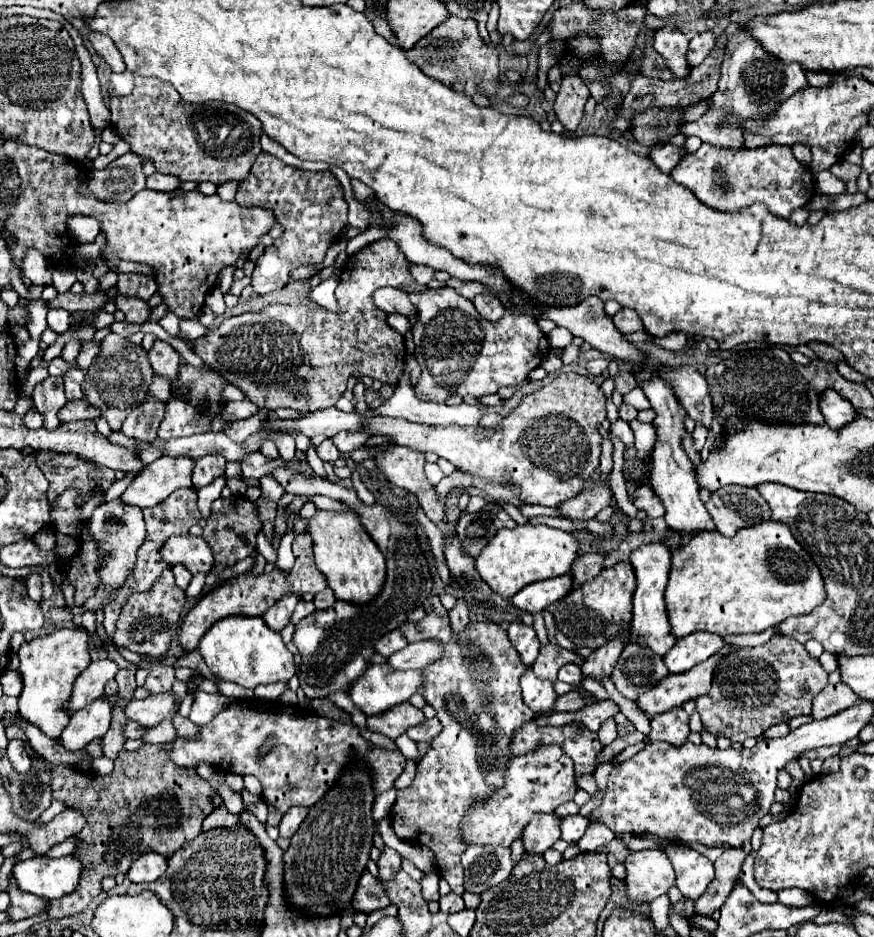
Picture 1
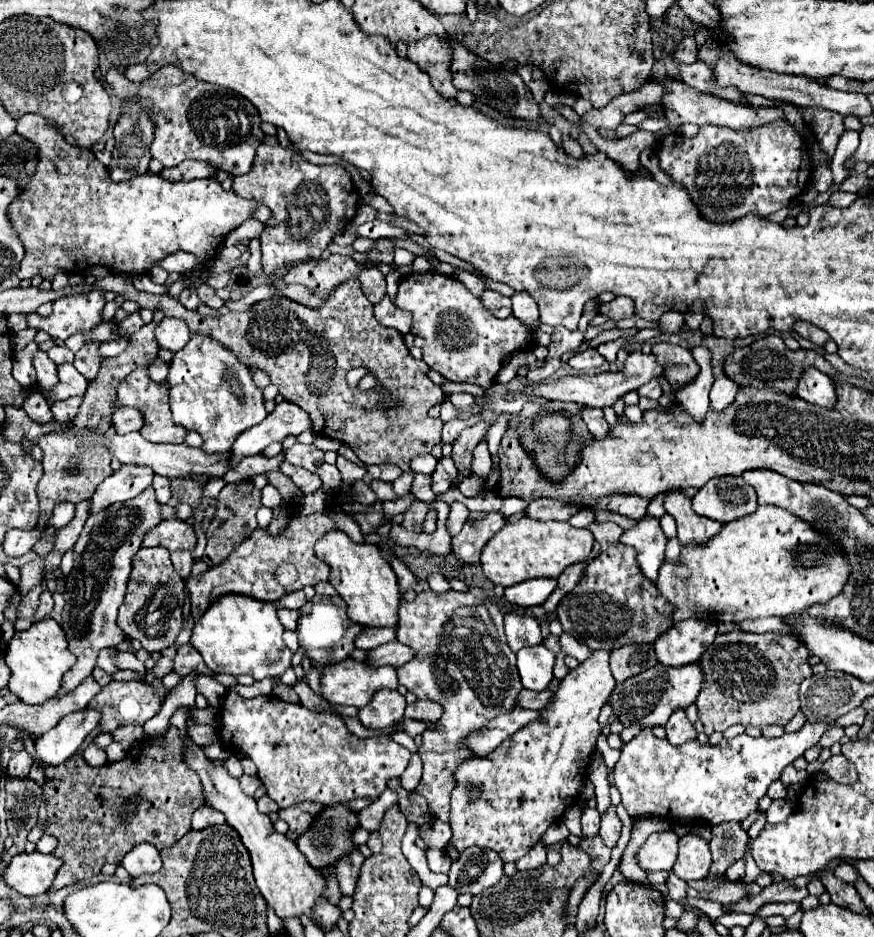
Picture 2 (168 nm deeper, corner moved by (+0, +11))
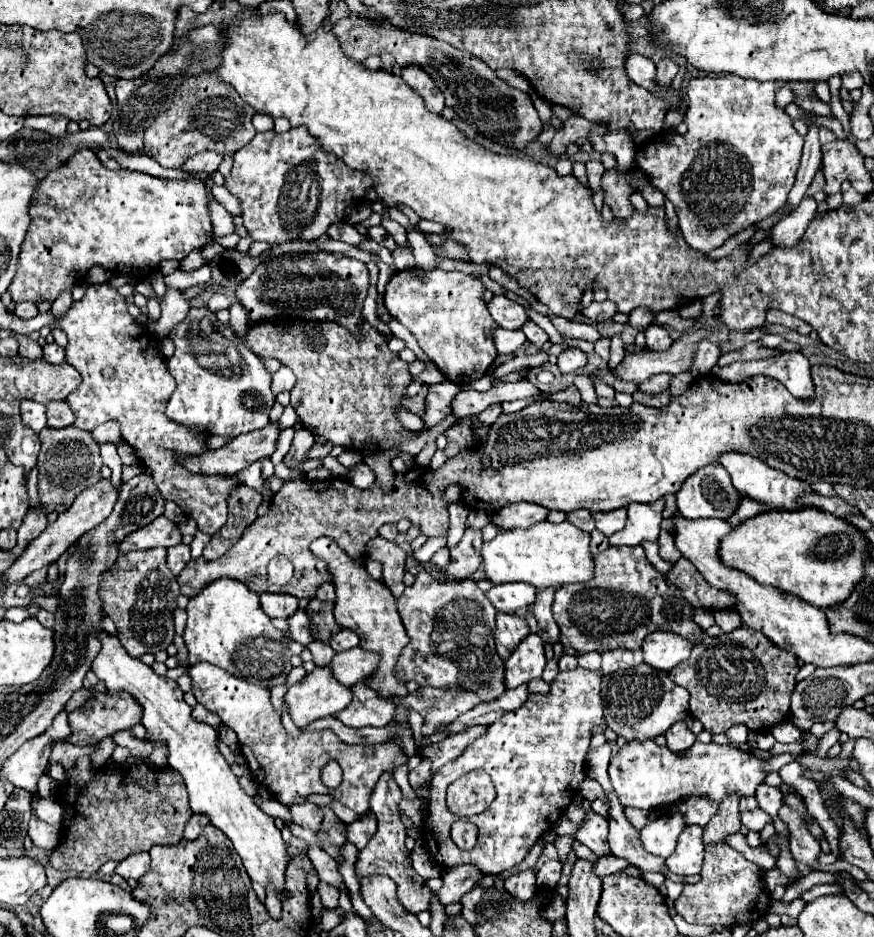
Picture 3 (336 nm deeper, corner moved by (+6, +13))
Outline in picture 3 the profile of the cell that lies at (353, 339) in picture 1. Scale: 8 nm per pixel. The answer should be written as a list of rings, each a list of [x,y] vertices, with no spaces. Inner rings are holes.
[[[286,320],[286,322],[262,322],[262,326],[250,326],[244,340],[260,358],[278,358],[284,366],[288,366],[298,382],[290,390],[290,406],[296,408],[304,428],[312,434],[322,436],[326,442],[334,446],[344,446],[350,450],[370,448],[380,440],[398,440],[406,430],[394,416],[394,408],[400,406],[402,394],[410,384],[408,364],[402,362],[394,352],[388,350],[386,340],[364,320],[364,340],[352,338],[352,334],[338,326],[336,322],[302,322],[302,320]]]

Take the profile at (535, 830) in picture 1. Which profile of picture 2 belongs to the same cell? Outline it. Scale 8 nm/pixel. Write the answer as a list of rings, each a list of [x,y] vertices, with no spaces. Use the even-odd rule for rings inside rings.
[[[538,840],[538,844],[534,844],[534,846],[526,852],[526,856],[522,856],[522,858],[516,862],[518,870],[534,870],[534,868],[542,866],[542,864],[546,862],[546,850],[548,850],[548,848],[544,846],[544,842]]]

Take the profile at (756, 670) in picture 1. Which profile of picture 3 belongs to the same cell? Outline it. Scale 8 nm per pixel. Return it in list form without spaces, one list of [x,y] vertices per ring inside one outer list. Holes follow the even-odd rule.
[[[740,626],[738,630],[716,638],[704,636],[698,644],[694,644],[690,656],[670,670],[670,680],[690,692],[690,712],[702,722],[704,730],[724,734],[734,724],[746,724],[750,730],[766,732],[784,722],[790,712],[790,694],[796,686],[796,674],[798,664],[794,654],[786,654],[784,650],[778,650],[778,646],[770,646],[770,642],[766,642],[762,634],[756,634],[756,630],[746,630],[746,626]]]

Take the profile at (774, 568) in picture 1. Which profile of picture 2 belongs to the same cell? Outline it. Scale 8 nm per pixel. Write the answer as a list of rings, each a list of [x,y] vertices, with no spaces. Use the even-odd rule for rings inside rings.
[[[758,506],[754,514],[744,516],[722,526],[722,530],[712,536],[706,544],[686,544],[682,546],[678,562],[664,562],[656,588],[662,598],[672,606],[672,622],[688,618],[704,618],[716,624],[720,622],[744,622],[768,616],[786,618],[788,614],[802,612],[812,604],[826,604],[830,598],[840,594],[848,580],[848,564],[836,546],[820,536],[816,530],[808,528],[800,518],[788,514],[778,506]]]

